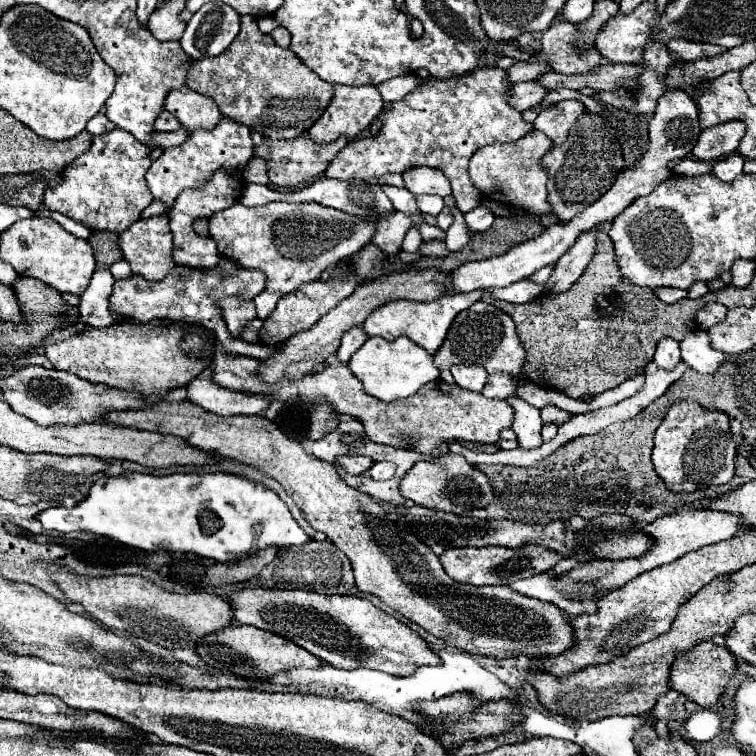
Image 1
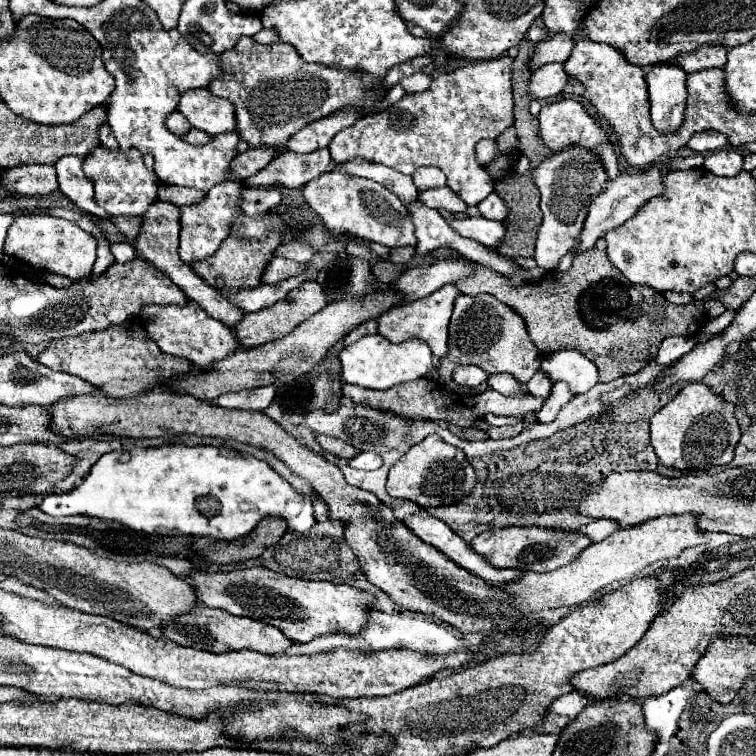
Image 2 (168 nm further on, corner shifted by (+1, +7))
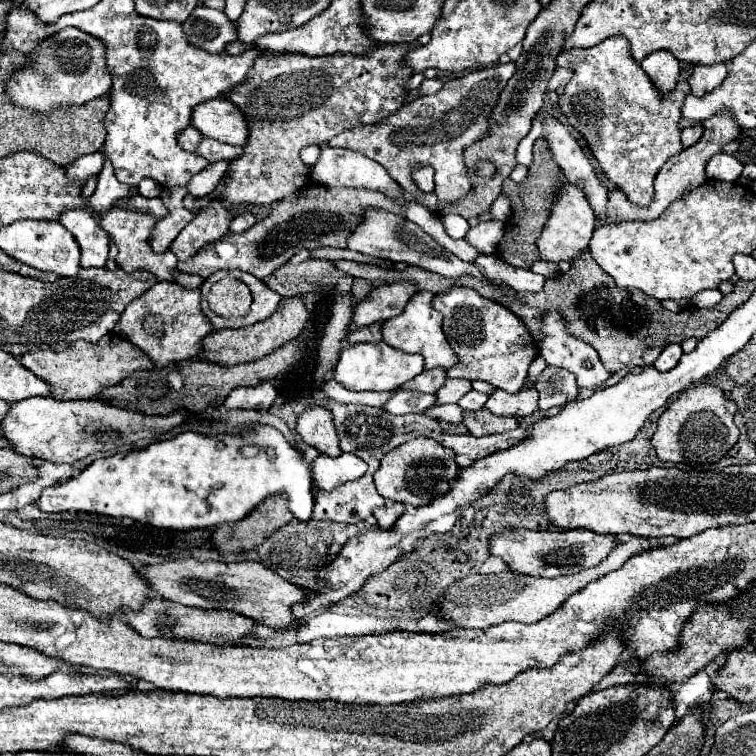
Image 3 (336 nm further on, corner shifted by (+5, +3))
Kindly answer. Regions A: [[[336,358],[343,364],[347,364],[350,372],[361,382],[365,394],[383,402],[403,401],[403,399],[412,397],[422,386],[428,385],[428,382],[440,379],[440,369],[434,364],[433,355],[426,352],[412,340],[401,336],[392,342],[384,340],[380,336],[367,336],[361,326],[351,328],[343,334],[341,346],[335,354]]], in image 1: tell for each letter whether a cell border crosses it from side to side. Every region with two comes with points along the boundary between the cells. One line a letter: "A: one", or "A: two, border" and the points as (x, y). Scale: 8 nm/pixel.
A: two, border (369, 337), (350, 356), (347, 363)

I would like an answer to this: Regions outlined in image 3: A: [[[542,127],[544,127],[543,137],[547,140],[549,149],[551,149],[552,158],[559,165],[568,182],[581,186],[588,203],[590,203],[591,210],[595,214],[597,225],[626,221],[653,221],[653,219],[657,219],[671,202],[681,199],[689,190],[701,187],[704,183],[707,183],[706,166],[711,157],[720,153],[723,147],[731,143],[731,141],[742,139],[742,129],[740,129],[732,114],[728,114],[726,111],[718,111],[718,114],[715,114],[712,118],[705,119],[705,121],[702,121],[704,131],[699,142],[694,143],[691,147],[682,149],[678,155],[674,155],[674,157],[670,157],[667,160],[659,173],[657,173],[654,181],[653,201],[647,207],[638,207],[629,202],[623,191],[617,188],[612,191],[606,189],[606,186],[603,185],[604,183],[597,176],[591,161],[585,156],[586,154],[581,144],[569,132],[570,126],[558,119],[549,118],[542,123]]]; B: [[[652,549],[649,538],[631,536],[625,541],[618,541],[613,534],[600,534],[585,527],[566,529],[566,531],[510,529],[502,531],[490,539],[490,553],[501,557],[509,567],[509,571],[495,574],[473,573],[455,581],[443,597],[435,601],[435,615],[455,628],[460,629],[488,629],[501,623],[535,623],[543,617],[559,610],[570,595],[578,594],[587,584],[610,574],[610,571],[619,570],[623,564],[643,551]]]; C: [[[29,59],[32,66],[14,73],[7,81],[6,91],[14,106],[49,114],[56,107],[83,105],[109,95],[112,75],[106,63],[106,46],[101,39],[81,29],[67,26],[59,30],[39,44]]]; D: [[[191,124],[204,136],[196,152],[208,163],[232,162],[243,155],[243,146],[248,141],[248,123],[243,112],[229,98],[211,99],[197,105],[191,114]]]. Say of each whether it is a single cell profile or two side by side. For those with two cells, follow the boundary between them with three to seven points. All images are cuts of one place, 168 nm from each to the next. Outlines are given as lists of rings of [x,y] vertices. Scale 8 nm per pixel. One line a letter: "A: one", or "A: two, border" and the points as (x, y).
A: two, border (608, 191), (605, 212), (607, 217), (602, 221), (597, 221)
B: two, border (620, 542), (598, 564), (584, 568), (574, 574), (547, 577), (509, 570)
C: one
D: two, border (204, 138), (215, 138), (221, 142), (242, 146)

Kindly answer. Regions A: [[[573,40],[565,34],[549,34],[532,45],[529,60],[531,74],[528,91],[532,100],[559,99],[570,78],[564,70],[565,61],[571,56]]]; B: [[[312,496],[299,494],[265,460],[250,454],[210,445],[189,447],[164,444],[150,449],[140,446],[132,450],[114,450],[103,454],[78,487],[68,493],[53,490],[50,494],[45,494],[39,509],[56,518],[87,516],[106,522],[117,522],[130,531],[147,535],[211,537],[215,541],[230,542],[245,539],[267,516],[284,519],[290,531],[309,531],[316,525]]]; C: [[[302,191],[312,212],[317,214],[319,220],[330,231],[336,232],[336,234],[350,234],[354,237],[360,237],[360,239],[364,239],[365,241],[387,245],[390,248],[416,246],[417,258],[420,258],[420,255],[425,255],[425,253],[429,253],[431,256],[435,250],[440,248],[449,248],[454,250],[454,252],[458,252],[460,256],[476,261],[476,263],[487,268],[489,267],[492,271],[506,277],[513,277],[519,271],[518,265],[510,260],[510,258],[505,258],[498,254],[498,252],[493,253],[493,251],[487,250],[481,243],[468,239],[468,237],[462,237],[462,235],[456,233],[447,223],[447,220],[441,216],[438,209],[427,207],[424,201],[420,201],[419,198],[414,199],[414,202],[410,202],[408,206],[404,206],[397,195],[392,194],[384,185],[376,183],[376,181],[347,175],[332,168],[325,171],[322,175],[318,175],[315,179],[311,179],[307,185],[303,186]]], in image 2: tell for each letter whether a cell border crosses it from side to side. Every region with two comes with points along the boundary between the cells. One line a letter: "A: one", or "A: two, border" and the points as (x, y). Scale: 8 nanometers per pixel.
A: two, border (563, 64), (560, 62), (550, 62), (531, 70)
B: one
C: two, border (406, 206), (407, 215), (417, 240), (416, 245)

